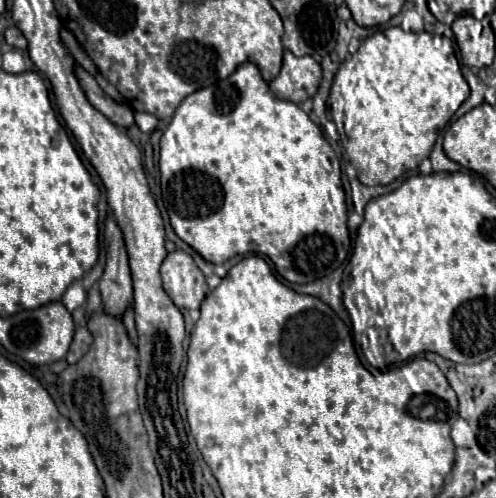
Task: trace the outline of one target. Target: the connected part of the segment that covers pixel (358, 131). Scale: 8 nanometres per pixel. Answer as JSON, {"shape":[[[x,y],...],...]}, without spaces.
{"shape":[[[398,26],[366,38],[358,52],[348,56],[334,78],[327,104],[340,134],[344,159],[358,172],[366,186],[390,184],[408,170],[416,170],[420,160],[428,158],[438,138],[438,130],[448,124],[452,114],[468,98],[470,88],[462,80],[460,64],[446,36],[428,32],[405,32]]]}

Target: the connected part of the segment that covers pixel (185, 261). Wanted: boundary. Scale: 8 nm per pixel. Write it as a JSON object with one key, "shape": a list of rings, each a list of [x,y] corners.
{"shape":[[[176,250],[162,262],[162,282],[164,292],[170,296],[176,308],[198,308],[208,292],[206,278],[196,266],[190,254]]]}

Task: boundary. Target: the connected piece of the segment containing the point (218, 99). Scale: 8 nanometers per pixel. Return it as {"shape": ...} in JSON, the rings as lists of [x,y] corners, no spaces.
{"shape":[[[244,62],[226,80],[220,80],[208,88],[196,90],[194,94],[190,94],[188,98],[182,100],[170,126],[166,128],[166,132],[162,134],[162,140],[160,140],[160,186],[162,186],[164,206],[168,210],[174,232],[188,246],[192,246],[204,260],[208,260],[212,264],[222,264],[222,262],[234,258],[236,254],[246,254],[246,252],[264,254],[274,262],[274,266],[282,278],[286,278],[288,282],[296,282],[296,284],[308,284],[308,282],[314,282],[314,280],[324,278],[326,274],[334,272],[346,260],[346,256],[350,252],[350,234],[348,234],[348,226],[346,226],[346,220],[348,220],[346,198],[344,198],[344,188],[342,188],[342,178],[340,178],[340,164],[338,164],[338,158],[336,158],[332,146],[324,138],[320,126],[316,126],[298,104],[280,100],[268,88],[264,78],[260,76],[260,70],[252,62]]]}

